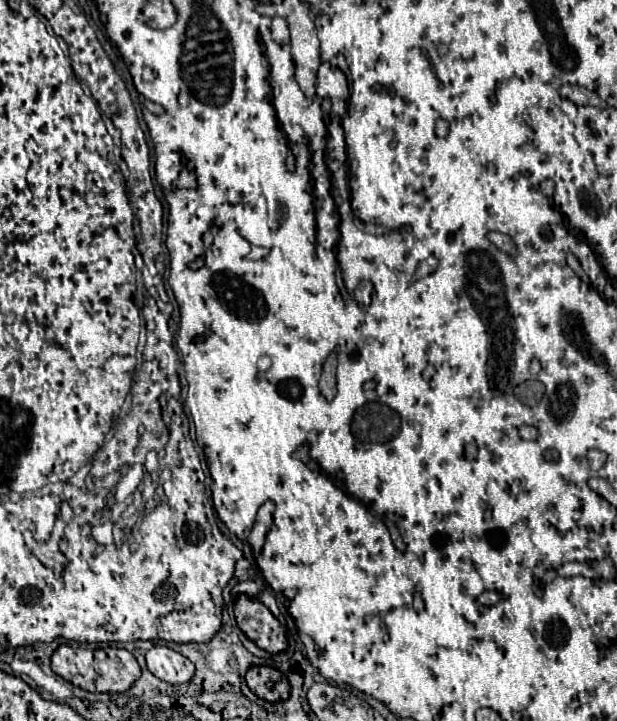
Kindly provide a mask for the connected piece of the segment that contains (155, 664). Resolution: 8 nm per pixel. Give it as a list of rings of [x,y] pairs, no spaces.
[[[156,644],[146,652],[146,666],[156,678],[168,684],[184,684],[194,676],[192,662],[164,644]]]

